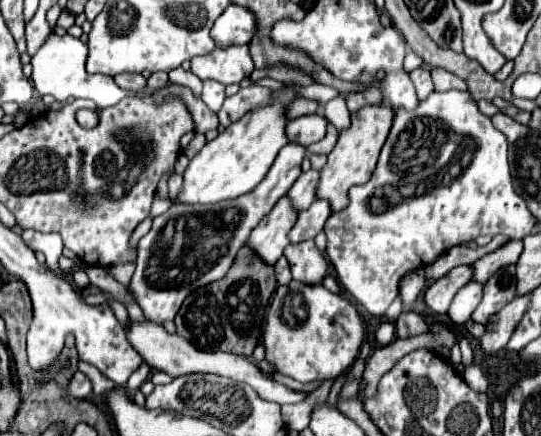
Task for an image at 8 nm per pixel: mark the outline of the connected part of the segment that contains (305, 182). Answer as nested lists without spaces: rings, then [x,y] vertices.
[[[309,169],[287,191],[287,195],[293,199],[293,205],[297,207],[297,211],[305,211],[317,199],[317,185],[319,185],[319,171]]]

